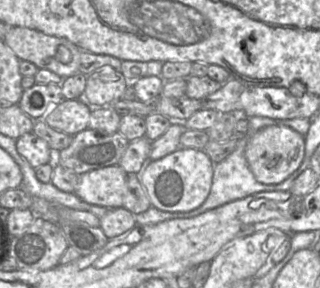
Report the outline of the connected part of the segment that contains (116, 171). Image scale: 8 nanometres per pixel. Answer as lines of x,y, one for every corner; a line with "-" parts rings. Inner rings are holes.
108,166
78,176
75,194
80,199
108,209
123,207
128,174
121,166

